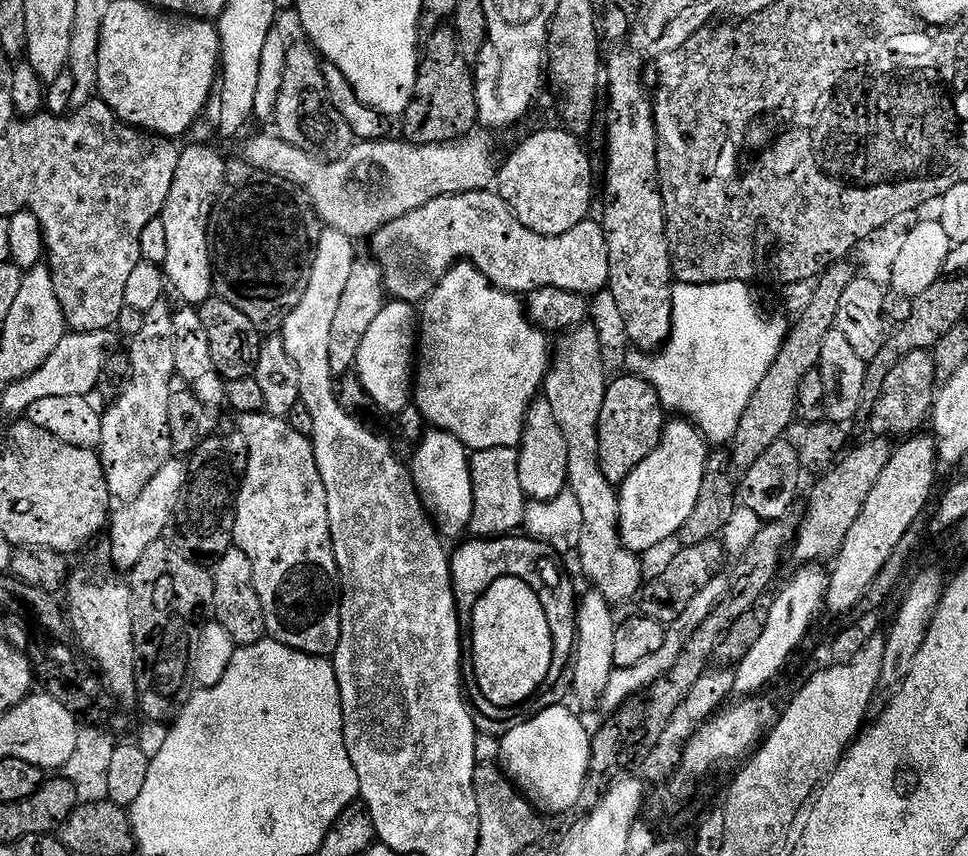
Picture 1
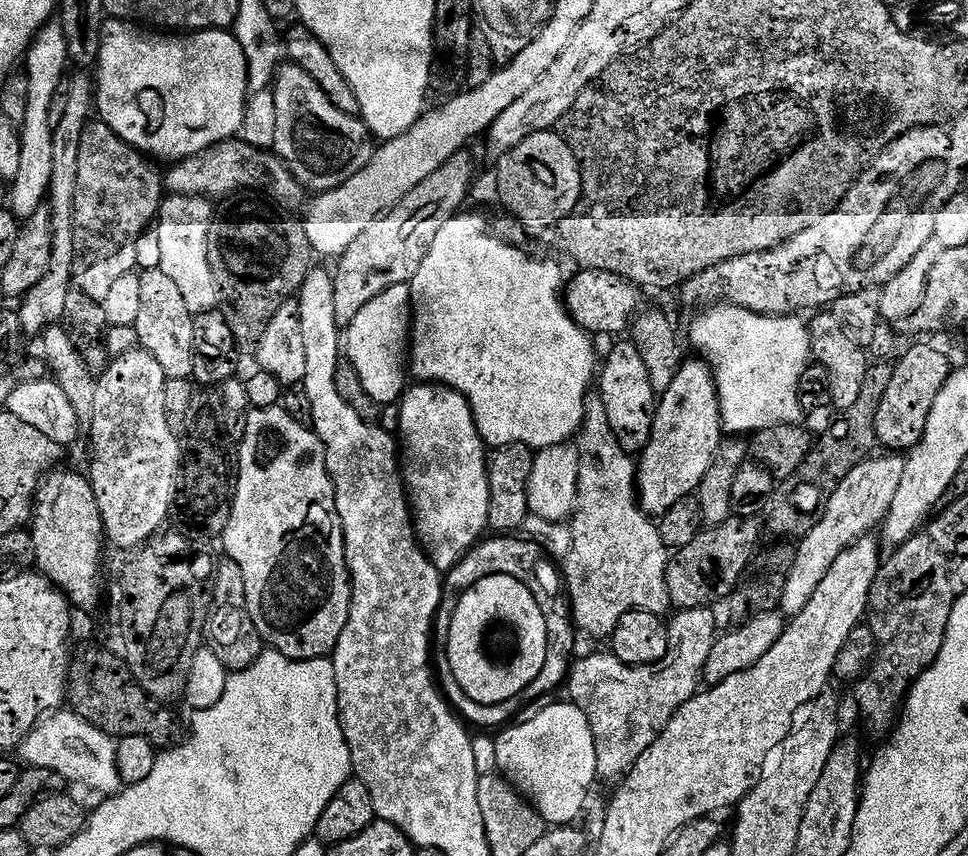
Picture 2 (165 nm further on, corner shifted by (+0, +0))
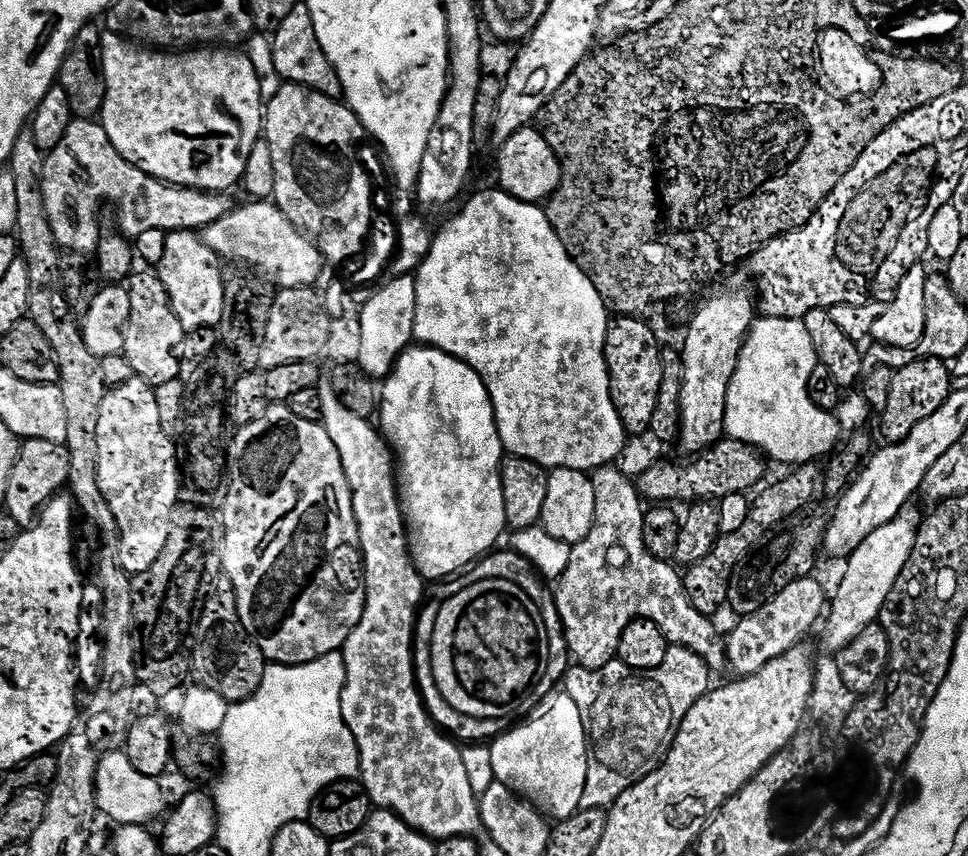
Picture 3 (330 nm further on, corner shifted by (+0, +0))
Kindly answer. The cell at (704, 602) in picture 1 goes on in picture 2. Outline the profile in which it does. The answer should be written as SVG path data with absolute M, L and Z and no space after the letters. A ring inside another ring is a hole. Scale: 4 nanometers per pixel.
M711 607L706 608L686 608L677 611L676 617L670 620L668 624L668 649L666 650L666 658L662 658L662 662L657 664L643 664L637 668L624 664L616 656L609 654L607 651L596 652L593 656L584 656L575 661L571 665L570 671L566 676L566 689L568 688L567 699L571 703L578 706L578 710L582 710L582 714L586 714L586 722L590 722L590 730L594 734L594 746L596 747L596 774L601 781L613 780L613 782L619 781L621 778L628 775L628 771L631 770L638 762L638 758L642 758L642 754L646 754L646 750L650 750L650 746L654 746L654 742L662 734L662 730L666 730L666 726L674 718L674 714L682 705L686 702L690 702L692 697L702 688L702 677L704 675L704 667L706 666L706 658L710 658L710 650L718 639L718 631L716 632L716 616Z

